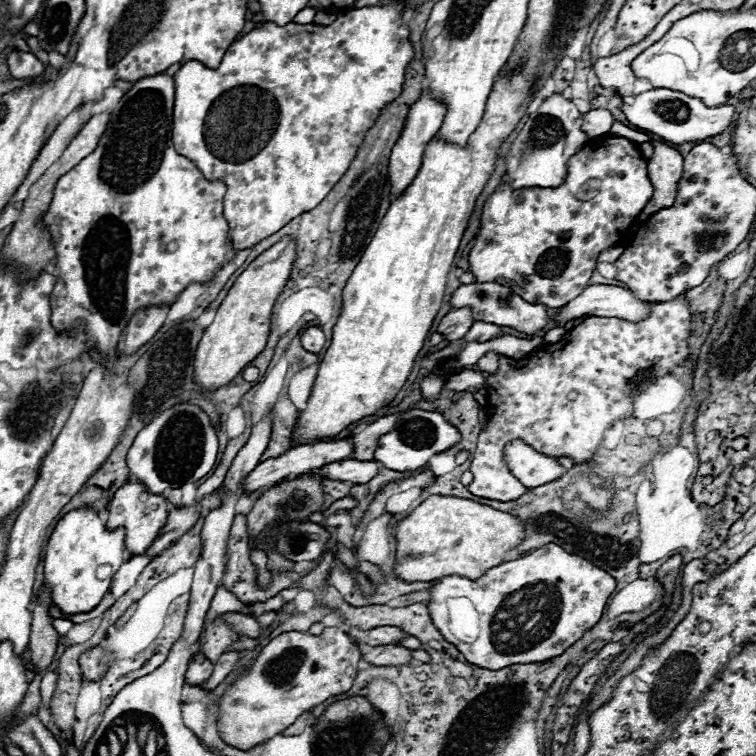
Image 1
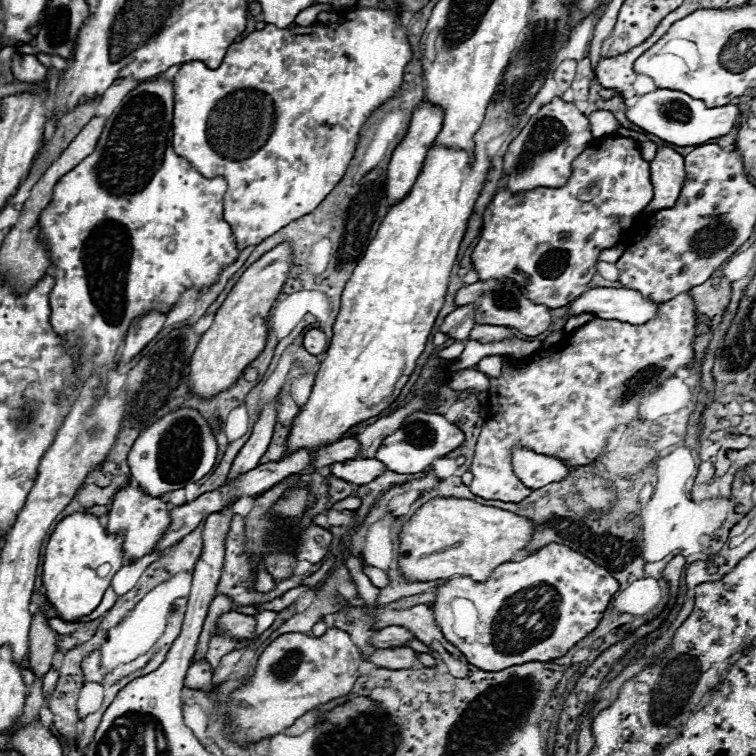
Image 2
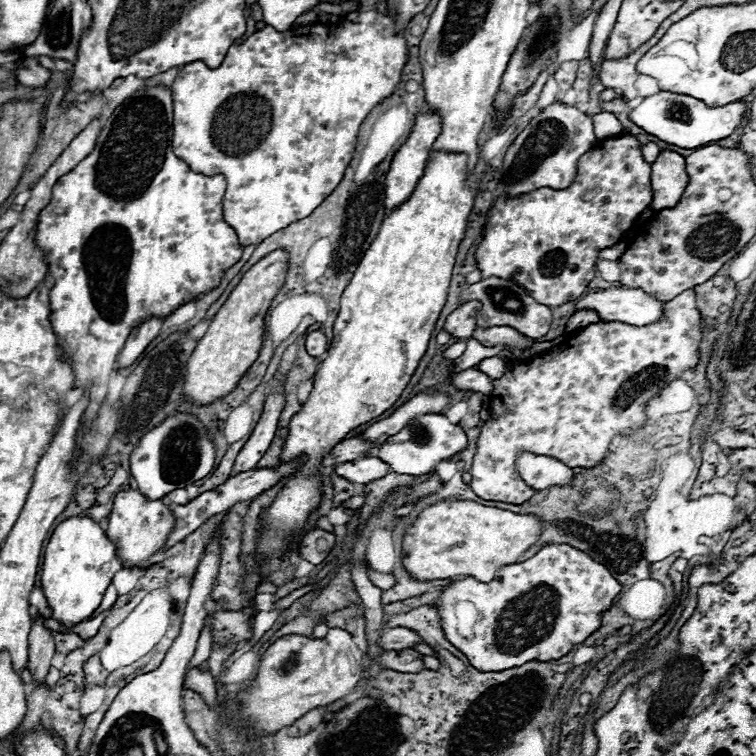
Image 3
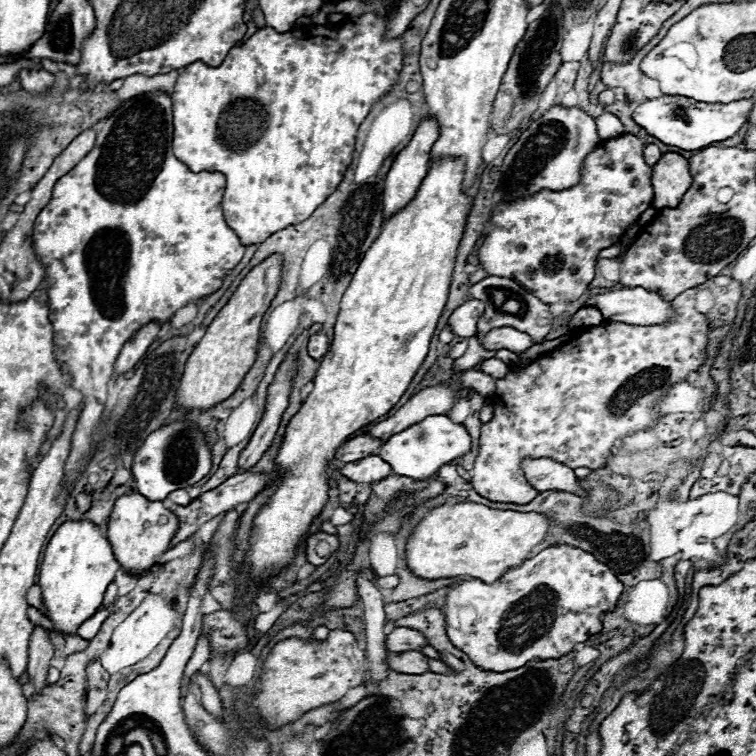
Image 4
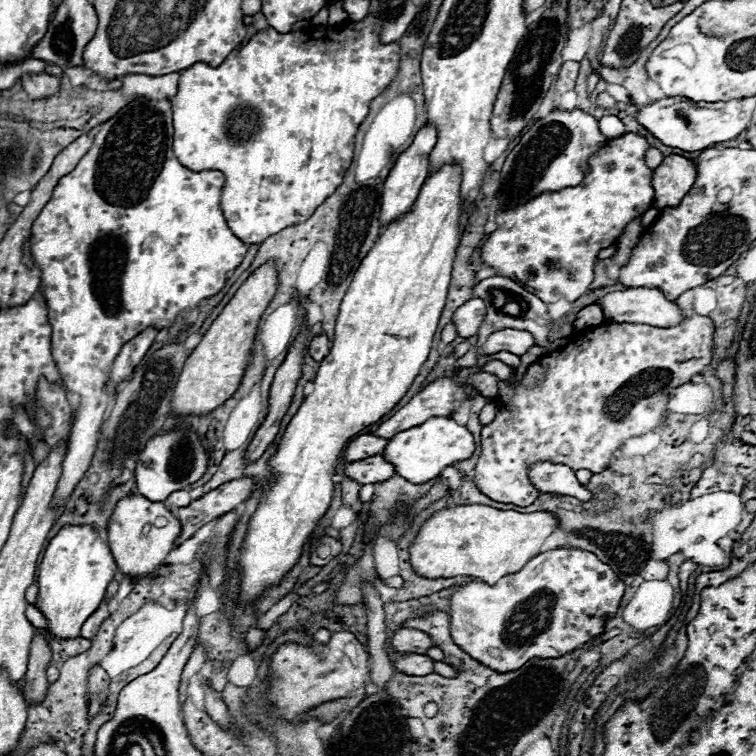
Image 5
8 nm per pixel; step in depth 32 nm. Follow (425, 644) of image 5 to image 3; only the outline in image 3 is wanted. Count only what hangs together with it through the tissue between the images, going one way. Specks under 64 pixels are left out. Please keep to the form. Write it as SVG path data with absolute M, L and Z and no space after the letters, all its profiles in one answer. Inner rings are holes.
M396 626L396 628L382 630L382 634L376 642L380 648L412 648L416 642L422 642L422 640L418 638L416 632Z

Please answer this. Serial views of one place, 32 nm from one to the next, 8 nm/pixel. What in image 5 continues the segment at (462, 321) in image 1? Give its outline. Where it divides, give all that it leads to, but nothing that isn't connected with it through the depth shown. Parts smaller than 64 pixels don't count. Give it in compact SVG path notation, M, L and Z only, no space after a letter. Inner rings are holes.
M472 298L464 302L452 316L452 324L456 326L456 334L462 338L476 336L480 322L484 320L486 304L480 298Z

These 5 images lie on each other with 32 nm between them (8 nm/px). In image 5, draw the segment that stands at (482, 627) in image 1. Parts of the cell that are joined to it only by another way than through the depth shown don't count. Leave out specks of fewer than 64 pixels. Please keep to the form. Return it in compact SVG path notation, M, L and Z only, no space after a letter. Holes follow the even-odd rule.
M554 548L534 556L522 570L496 584L472 580L450 596L450 636L478 664L512 672L532 658L564 656L604 632L606 618L616 614L624 582L592 552Z

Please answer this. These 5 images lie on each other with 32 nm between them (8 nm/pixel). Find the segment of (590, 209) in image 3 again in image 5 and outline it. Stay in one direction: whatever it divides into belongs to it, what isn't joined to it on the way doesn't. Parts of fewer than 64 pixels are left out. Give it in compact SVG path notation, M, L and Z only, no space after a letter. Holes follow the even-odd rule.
M628 132L628 134L620 136L620 138L608 140L596 154L592 154L592 156L588 158L588 170L586 170L586 174L584 174L584 180L582 180L578 186L564 188L564 190L560 190L560 192L542 192L542 194L538 194L536 198L526 200L524 204L516 204L516 206L512 206L512 208L502 208L502 210L498 210L498 212L496 212L496 224L498 224L498 228L488 236L488 240L484 242L484 246L482 246L482 250L480 250L482 262L484 262L488 268L492 268L498 276L510 276L510 278L520 280L520 282L526 284L528 288L534 288L534 290L536 290L534 294L536 294L542 302L546 302L546 304L558 302L560 298L570 300L570 302L578 300L578 298L588 290L588 286L590 286L590 282L592 282L592 278L594 278L594 264L596 264L598 252L600 252L602 248L612 246L612 244L618 240L618 236L624 232L624 228L626 228L634 218L638 218L638 216L652 204L652 200L654 200L654 190L652 190L652 184L650 184L650 180L652 180L652 170L650 170L650 168L646 166L646 162L644 162L644 154L646 154L648 146L650 146L650 144L646 142L646 138L642 138L642 136L634 134L634 132Z

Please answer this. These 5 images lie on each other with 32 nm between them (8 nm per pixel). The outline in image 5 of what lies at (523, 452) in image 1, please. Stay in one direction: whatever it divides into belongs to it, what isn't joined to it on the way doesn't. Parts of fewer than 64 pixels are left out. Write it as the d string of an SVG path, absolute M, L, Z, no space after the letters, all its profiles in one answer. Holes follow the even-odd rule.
M534 462L528 466L528 478L540 492L552 492L552 494L568 494L576 496L582 502L590 500L592 494L576 480L574 470L570 470L564 464L554 462Z

